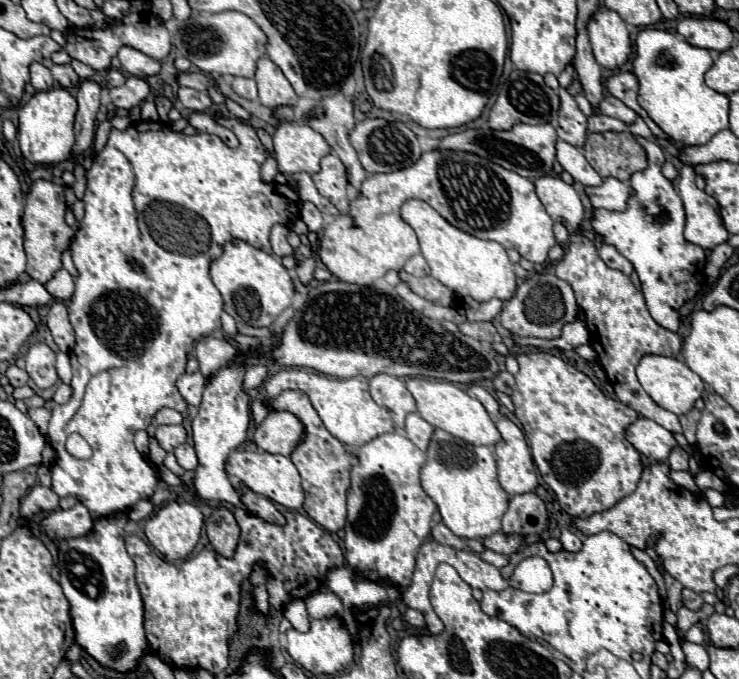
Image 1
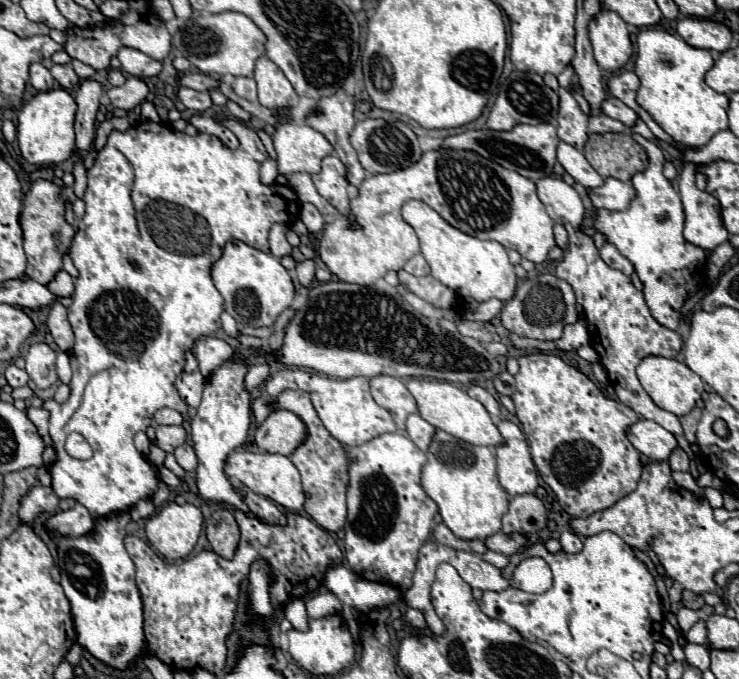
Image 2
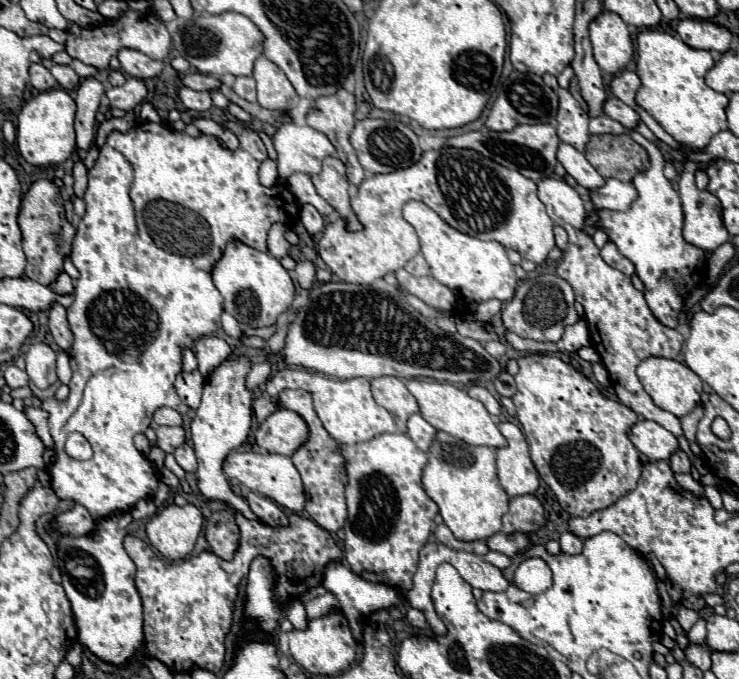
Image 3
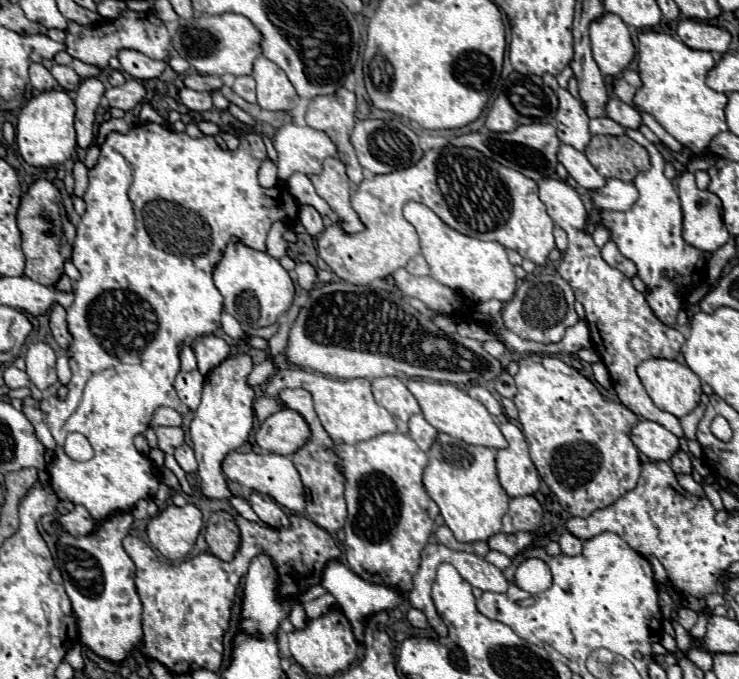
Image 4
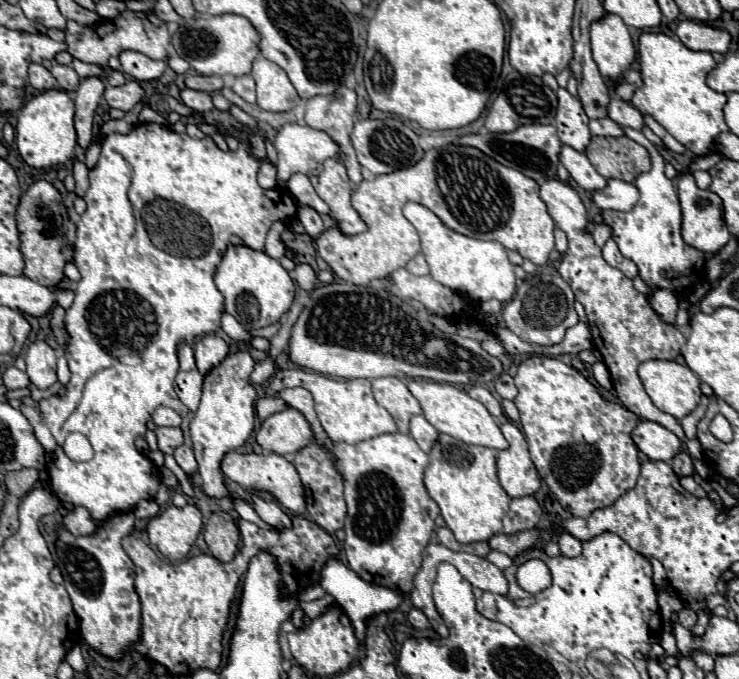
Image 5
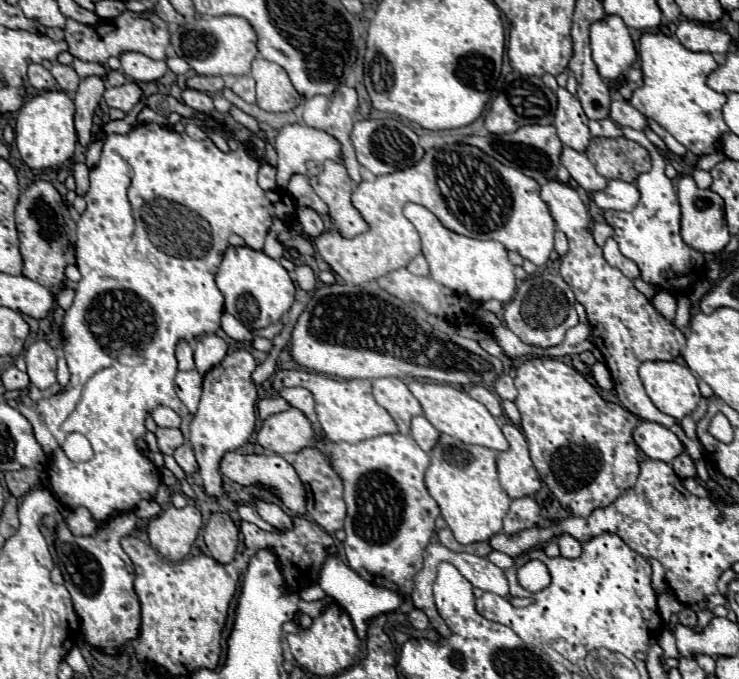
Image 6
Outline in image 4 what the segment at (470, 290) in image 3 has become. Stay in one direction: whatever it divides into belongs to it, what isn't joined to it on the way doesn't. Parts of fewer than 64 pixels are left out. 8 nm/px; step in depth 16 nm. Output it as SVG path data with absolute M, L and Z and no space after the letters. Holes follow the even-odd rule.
M408 202L404 206L404 218L416 228L420 236L422 254L430 266L432 278L440 284L456 290L458 294L472 298L474 302L484 302L496 298L500 302L508 302L516 290L516 274L514 266L508 262L506 248L498 242L482 242L478 238L470 238L460 234L458 230L444 224L436 212L432 212L422 202Z

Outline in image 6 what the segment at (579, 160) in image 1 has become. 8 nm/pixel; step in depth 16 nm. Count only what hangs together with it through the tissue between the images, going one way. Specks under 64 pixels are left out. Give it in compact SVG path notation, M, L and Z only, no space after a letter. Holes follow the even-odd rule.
M564 146L562 154L560 154L560 162L570 172L570 176L578 182L578 186L582 186L586 192L598 192L598 190L606 188L606 184L608 184L606 178L602 178L596 172L596 168L586 158L586 154Z

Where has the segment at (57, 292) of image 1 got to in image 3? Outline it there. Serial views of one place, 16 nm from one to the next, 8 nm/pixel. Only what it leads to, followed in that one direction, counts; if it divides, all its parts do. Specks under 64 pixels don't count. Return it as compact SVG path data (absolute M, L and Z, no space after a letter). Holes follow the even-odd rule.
M60 272L60 274L56 276L56 280L54 280L48 288L52 288L52 292L56 292L56 294L60 294L60 296L66 296L66 294L72 294L72 292L74 292L72 278L70 278L66 272Z

